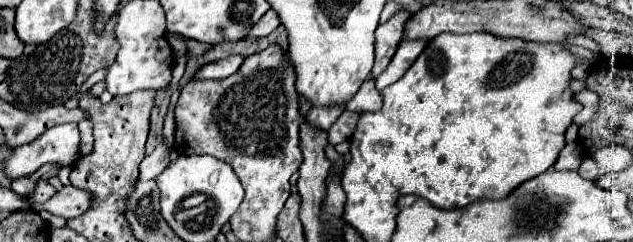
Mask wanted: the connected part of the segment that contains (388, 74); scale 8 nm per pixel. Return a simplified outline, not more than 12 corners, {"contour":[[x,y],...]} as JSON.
{"contour":[[405,40],[375,80],[383,90],[409,70],[427,40]]}

